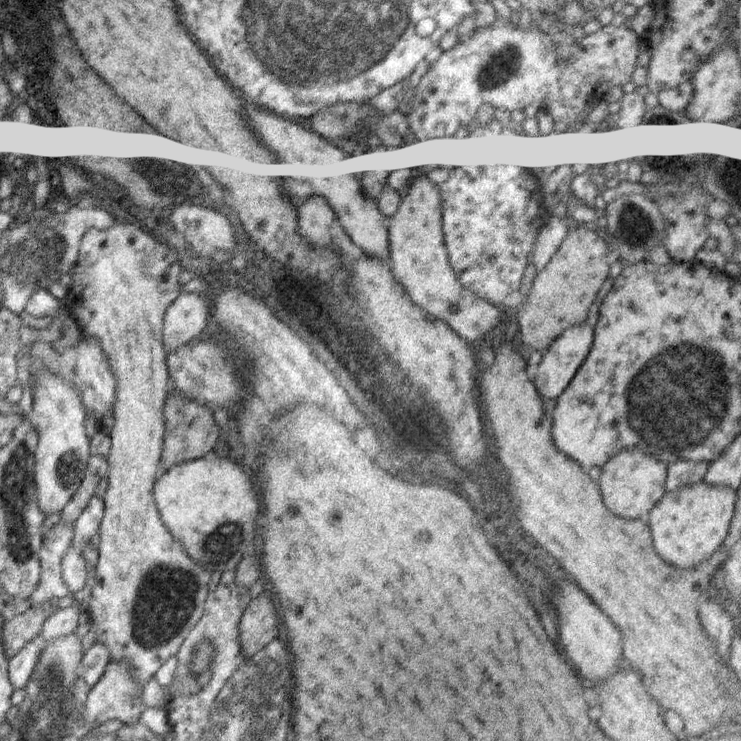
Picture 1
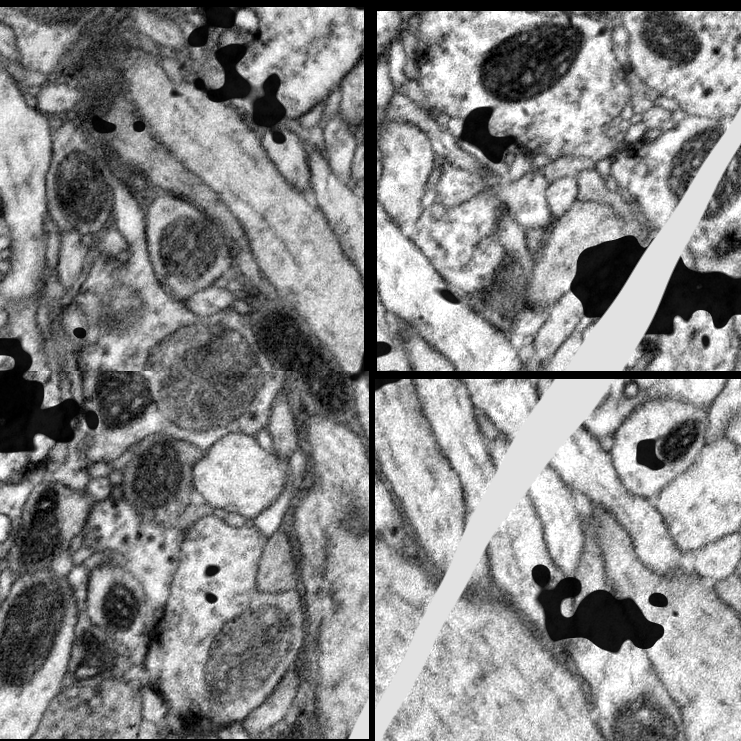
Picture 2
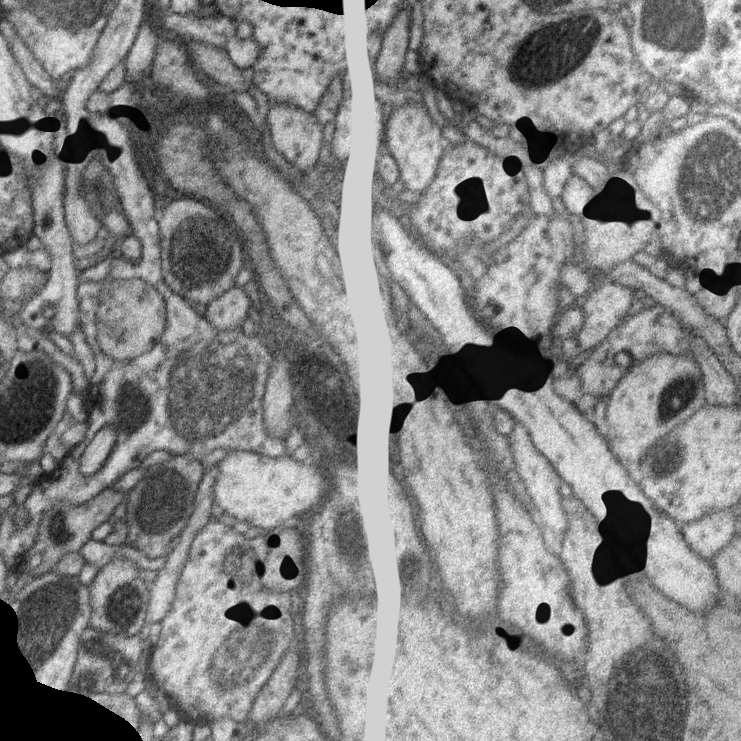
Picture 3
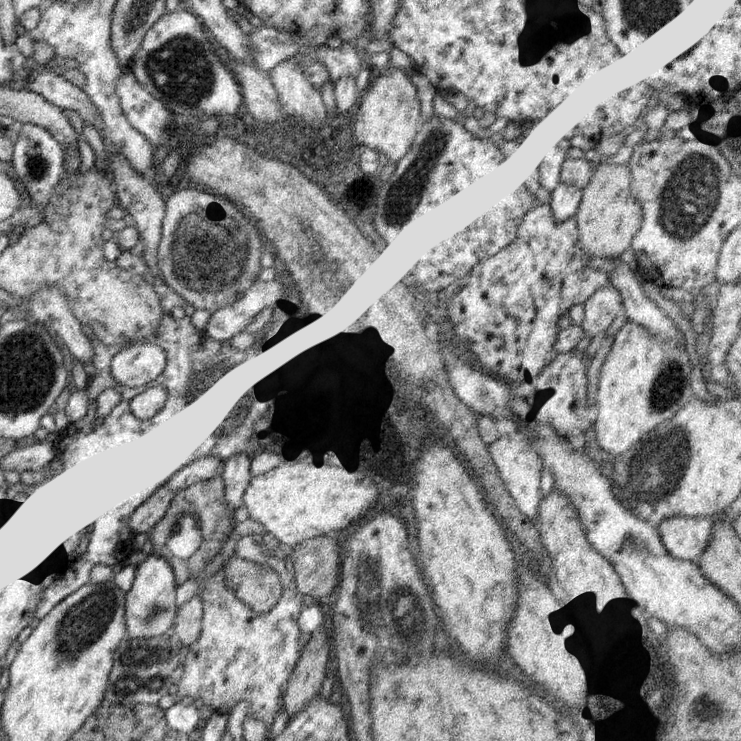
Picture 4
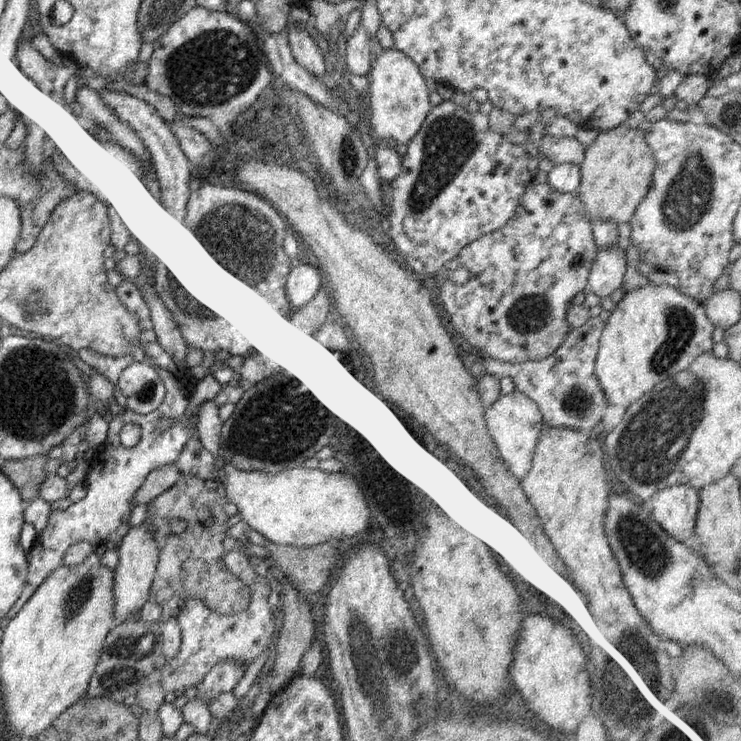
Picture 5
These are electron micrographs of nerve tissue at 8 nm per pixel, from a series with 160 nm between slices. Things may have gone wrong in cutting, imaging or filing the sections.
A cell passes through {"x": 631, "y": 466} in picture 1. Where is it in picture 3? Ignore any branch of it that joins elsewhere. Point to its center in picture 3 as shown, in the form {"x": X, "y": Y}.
{"x": 656, "y": 395}

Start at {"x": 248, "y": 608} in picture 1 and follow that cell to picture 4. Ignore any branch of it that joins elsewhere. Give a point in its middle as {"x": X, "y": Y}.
{"x": 316, "y": 568}

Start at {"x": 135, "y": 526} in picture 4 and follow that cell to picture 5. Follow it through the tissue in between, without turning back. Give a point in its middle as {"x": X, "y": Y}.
{"x": 164, "y": 479}

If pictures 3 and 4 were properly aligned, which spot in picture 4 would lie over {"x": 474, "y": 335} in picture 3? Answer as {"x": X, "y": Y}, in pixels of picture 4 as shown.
{"x": 472, "y": 351}

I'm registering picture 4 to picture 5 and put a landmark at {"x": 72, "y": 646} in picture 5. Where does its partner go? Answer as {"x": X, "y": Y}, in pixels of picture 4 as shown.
{"x": 94, "y": 648}

